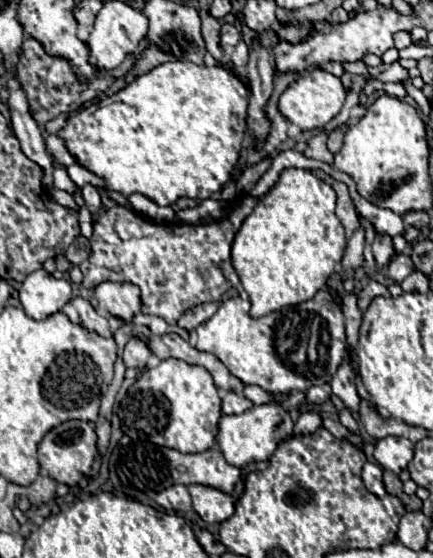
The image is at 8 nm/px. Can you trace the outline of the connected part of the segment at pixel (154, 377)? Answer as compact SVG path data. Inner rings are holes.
M165 359L153 369L145 369L143 375L129 387L125 399L119 407L119 419L127 429L143 431L151 443L161 447L171 447L181 453L203 453L215 445L215 435L219 431L221 419L221 397L211 379L211 375L203 367L193 367L179 359Z

